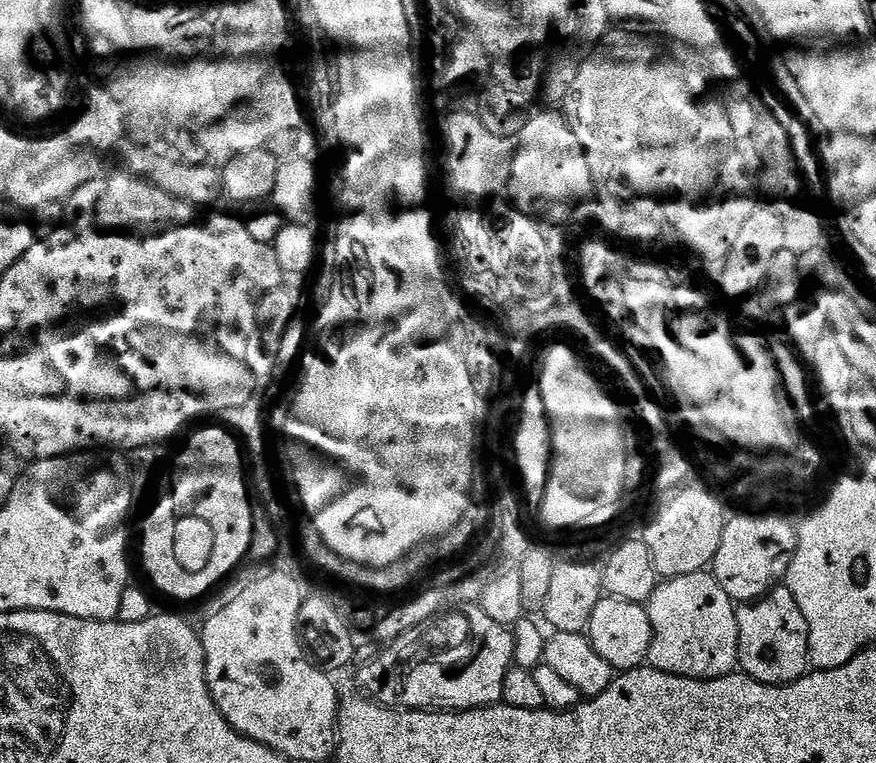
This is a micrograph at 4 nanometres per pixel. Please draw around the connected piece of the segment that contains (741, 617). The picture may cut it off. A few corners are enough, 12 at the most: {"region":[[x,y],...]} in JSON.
{"region":[[787,586],[744,602],[738,668],[763,684],[809,671],[806,618]]}

